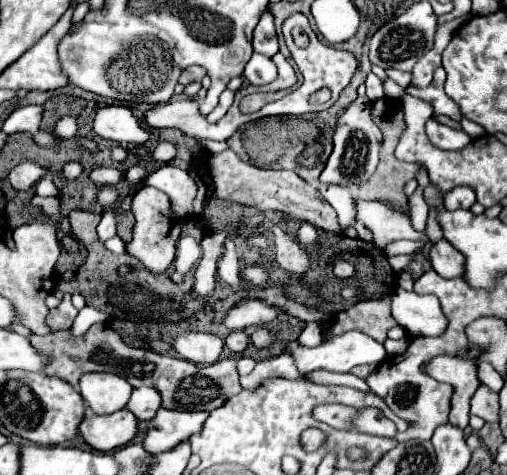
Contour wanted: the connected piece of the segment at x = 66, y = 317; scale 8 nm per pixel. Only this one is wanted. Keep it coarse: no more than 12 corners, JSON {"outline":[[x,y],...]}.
{"outline":[[65,294],[57,308],[49,310],[51,330],[71,328],[77,310]]}

